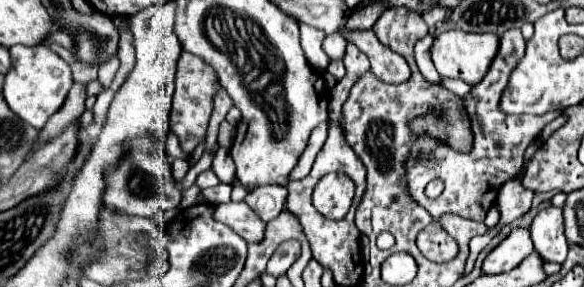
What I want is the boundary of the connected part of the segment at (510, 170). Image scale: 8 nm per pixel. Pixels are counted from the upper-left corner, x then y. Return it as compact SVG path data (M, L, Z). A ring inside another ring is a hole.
M508 30L506 34L502 34L500 42L502 42L502 46L500 46L498 56L494 58L486 78L480 84L476 84L470 94L464 96L464 106L470 112L472 130L474 130L474 138L476 138L474 150L470 154L462 154L462 152L448 148L446 144L440 144L438 140L434 140L430 136L422 136L422 138L418 138L418 142L414 142L414 150L412 150L410 162L408 162L410 196L420 206L424 206L430 212L430 216L434 218L434 221L418 234L416 243L428 260L438 262L438 264L450 262L458 254L458 244L442 228L440 218L444 214L458 214L462 218L482 222L486 218L488 210L494 206L502 184L508 180L516 180L520 176L526 146L534 138L538 138L542 128L560 114L560 110L558 110L558 112L548 112L542 116L534 116L534 114L514 116L514 114L506 114L500 110L500 96L508 84L512 70L516 68L518 60L524 56L524 48L526 48L520 30ZM436 178L442 180L446 188L440 198L430 200L430 198L426 198L424 188L430 180L436 180Z

